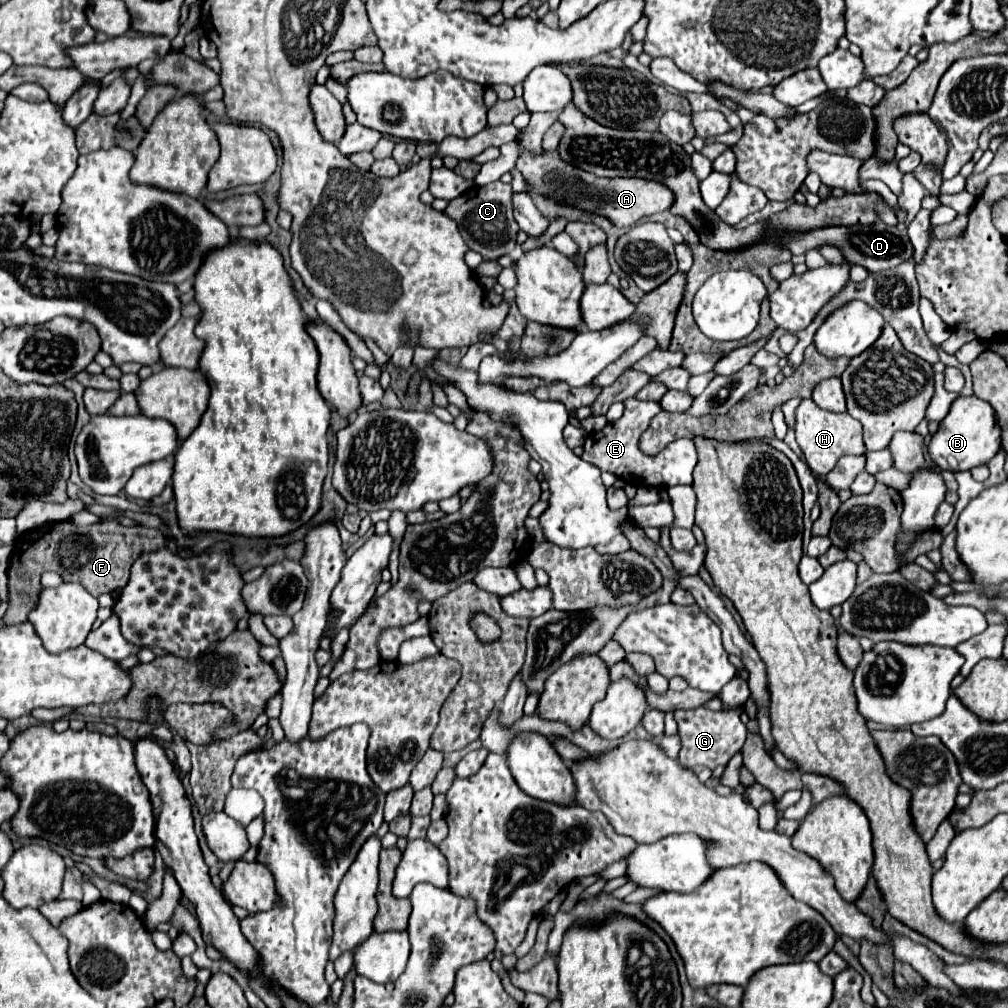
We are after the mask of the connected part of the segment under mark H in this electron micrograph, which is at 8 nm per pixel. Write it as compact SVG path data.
M802 399L802 403L798 405L794 431L796 441L806 457L806 463L820 477L828 475L842 455L862 455L866 451L862 443L862 423L858 423L848 413L824 411L812 399Z

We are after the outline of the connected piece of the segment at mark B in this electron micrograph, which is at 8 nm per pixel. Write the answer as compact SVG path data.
M958 397L948 415L940 421L940 429L928 443L928 455L940 471L970 471L972 467L986 465L1000 449L1000 427L990 403L978 397Z

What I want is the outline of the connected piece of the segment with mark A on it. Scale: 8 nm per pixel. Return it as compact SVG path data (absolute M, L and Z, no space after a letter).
M522 151L516 163L516 169L524 175L528 193L536 193L560 205L570 205L580 211L596 213L610 219L616 227L632 227L638 219L660 213L670 209L674 203L674 193L662 185L648 179L634 179L634 177L616 177L616 179L602 179L574 167L572 163L562 163L558 151L542 151L542 155L532 155L530 151Z

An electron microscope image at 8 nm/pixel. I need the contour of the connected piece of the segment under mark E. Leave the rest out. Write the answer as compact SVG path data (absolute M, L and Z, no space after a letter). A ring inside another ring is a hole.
M630 397L624 401L624 415L608 423L604 429L594 431L586 437L582 459L598 465L600 471L610 471L620 479L630 479L636 487L656 487L656 489L668 489L672 485L690 485L692 483L692 469L696 465L696 447L692 439L676 439L674 443L668 443L658 455L646 455L640 451L640 435L650 425L650 419L662 411L658 401L640 401L636 397Z

